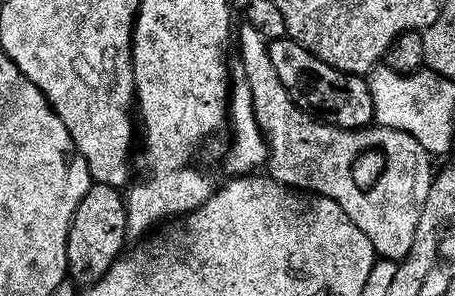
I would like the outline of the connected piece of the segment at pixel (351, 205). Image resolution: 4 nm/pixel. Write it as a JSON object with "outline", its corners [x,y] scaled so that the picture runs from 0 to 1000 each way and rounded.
{"outline":[[[543,78],[525,88],[534,284],[554,314],[558,389],[589,483],[587,595],[743,686],[813,807],[829,872],[877,889],[901,855],[919,740],[949,642],[954,571],[932,541],[932,500],[901,456],[864,436],[741,436],[679,389],[642,345],[635,291],[615,264],[591,142]]]}

